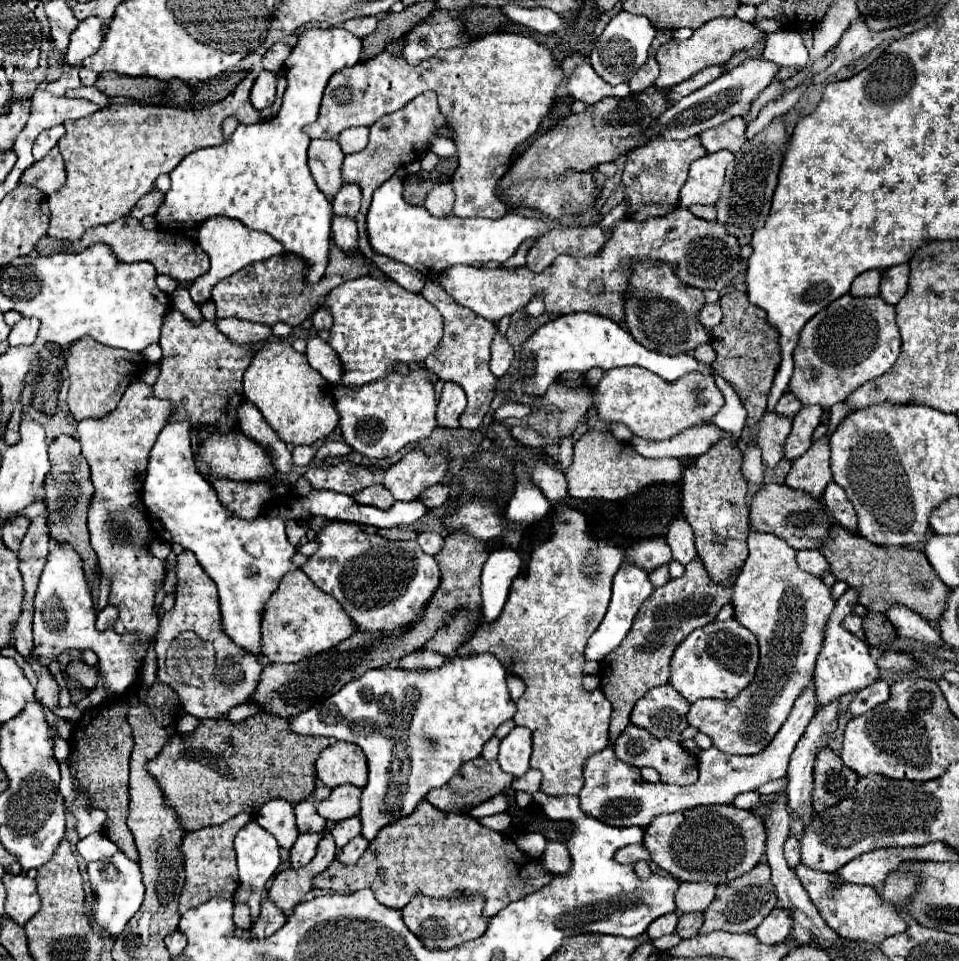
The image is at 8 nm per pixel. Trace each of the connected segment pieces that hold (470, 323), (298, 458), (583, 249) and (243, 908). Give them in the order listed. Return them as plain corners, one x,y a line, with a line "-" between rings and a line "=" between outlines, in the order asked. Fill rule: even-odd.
436,279
426,281
426,285
422,289
422,297
426,297
444,317
444,337
442,337
438,349
434,349
434,353
426,359
424,365
432,373
436,373
442,381
454,381
464,389
464,393
468,395
468,407
474,407
474,409
466,409
462,413
460,427
478,429
490,409
490,403
492,403
494,391
496,391
496,381
498,381
488,367
490,343
492,343
496,327
494,327
494,323
482,319
480,315
474,315
474,311
464,309
462,305
454,303
454,299
440,287
440,283
=
298,445
292,451
294,465
310,465
310,461
314,459
314,455
316,455
316,449
312,445
=
600,225
590,227
568,227
568,229
552,229
530,247
526,255
526,267
534,273
544,271
552,265
552,261
566,253
572,257
596,255
602,251
604,243
610,239
610,229
=
234,903
234,923
240,929
250,929
252,919
250,919
250,907
246,903

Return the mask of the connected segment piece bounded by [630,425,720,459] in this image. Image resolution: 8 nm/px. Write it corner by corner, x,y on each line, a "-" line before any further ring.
698,425
688,431
680,431
672,439
666,441
648,441
642,437
634,437
630,443
642,457
698,457
704,455
712,443
718,441
720,429
714,425

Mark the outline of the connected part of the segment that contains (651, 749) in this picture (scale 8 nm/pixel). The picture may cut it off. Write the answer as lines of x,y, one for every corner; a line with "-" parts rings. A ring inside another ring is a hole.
628,725
620,737
614,743
614,751
618,755
618,759
622,759
624,763
636,765
636,767
654,767
656,771
660,771
662,781
670,783
670,785
692,785
698,779
698,761
684,751
684,747
680,743
674,743
670,739
654,739
652,735
646,733
646,729
640,729
636,725

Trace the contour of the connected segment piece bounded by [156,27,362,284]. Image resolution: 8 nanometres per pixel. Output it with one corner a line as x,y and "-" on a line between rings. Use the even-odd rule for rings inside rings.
344,27
310,29
301,35
298,45
292,49
292,53
288,55
284,64
284,75
288,79
288,87
284,91
282,107
276,113
276,117
272,117
270,121
254,123
254,125
238,125
238,129
234,131
228,143
222,143
218,147
208,147
208,149
204,147
186,155
186,159
182,159
182,163
178,163
178,167
170,173
172,187
166,193
164,203
156,213
156,221
164,229
192,229
192,227
198,227
202,221
218,215
238,219
248,229
270,233
274,239
282,241
286,252
298,253
300,257
304,257
309,266
306,283
318,283
328,263
328,247
332,241
330,223
334,213
332,213
332,203
318,189
308,171
306,151
308,151
310,137
302,129
304,125
316,121
322,93
326,89
328,79
336,71
356,65
360,61
360,49
362,49
360,39
350,35

